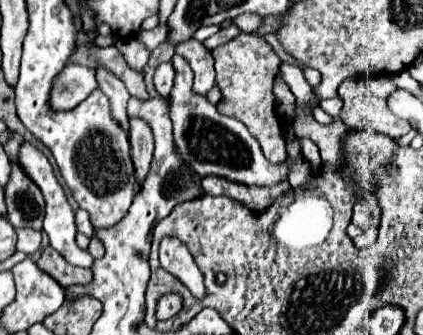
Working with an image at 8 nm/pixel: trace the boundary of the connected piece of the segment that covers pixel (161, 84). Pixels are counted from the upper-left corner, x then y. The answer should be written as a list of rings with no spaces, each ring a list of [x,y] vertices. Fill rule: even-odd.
[[[162,63],[156,69],[156,75],[154,75],[154,85],[156,85],[158,95],[162,95],[162,97],[170,95],[172,81],[174,81],[174,67],[172,67],[172,63]]]

